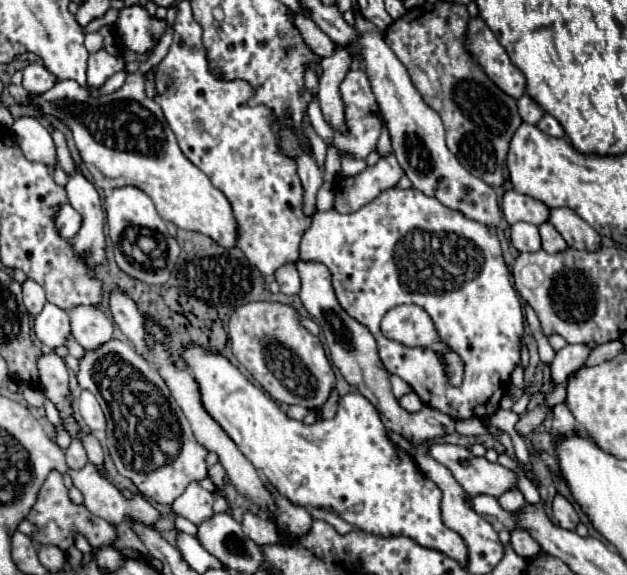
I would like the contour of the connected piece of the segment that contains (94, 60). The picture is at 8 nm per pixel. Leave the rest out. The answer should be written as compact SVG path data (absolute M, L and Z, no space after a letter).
M105 49L89 55L89 67L87 67L87 85L97 89L101 87L111 75L125 69L123 59L119 55L111 55Z

